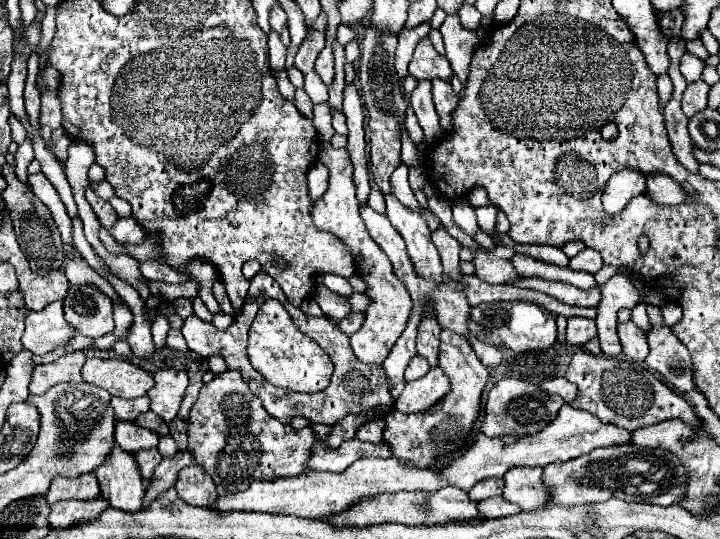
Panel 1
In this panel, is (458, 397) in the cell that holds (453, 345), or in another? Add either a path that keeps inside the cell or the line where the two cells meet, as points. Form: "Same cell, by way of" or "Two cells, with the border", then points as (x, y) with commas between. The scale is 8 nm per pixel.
Same cell, by way of (453, 371)

